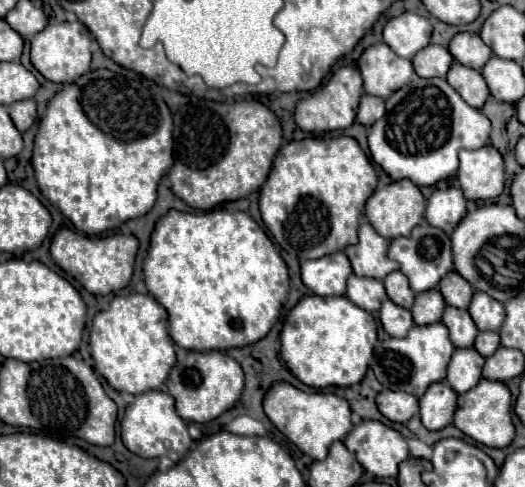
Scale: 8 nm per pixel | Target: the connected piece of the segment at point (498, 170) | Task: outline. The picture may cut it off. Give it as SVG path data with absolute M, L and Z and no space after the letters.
M483 146L479 150L459 152L459 184L467 200L489 200L503 192L505 166L497 148Z

